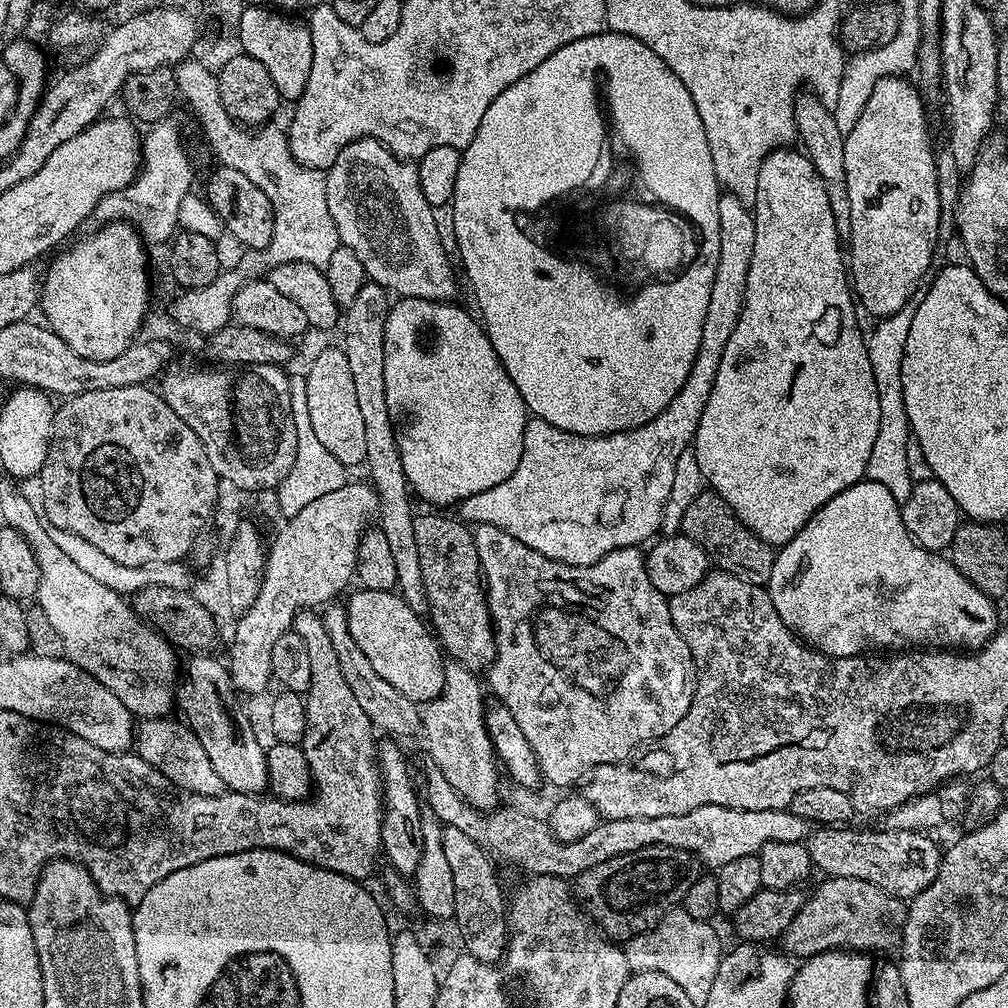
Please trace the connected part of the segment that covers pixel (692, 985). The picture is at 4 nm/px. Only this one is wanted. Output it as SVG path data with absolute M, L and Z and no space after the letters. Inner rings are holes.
M673 910L663 916L649 932L632 937L623 945L624 958L632 972L657 972L666 974L682 986L686 998L703 1006L710 994L712 979L720 971L722 947L713 925L707 920L690 918L683 910Z

